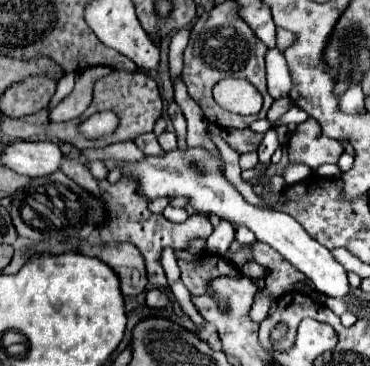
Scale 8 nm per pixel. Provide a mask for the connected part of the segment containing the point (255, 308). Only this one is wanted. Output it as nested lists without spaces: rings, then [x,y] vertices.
[[[262,296],[262,298],[256,298],[254,304],[252,304],[252,310],[250,310],[250,318],[254,322],[262,322],[266,316],[268,316],[268,310],[270,306],[274,304],[274,296]]]

